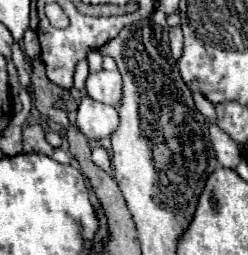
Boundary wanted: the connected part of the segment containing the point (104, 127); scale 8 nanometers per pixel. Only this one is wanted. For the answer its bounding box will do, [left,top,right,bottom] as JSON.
[76,96,120,140]

